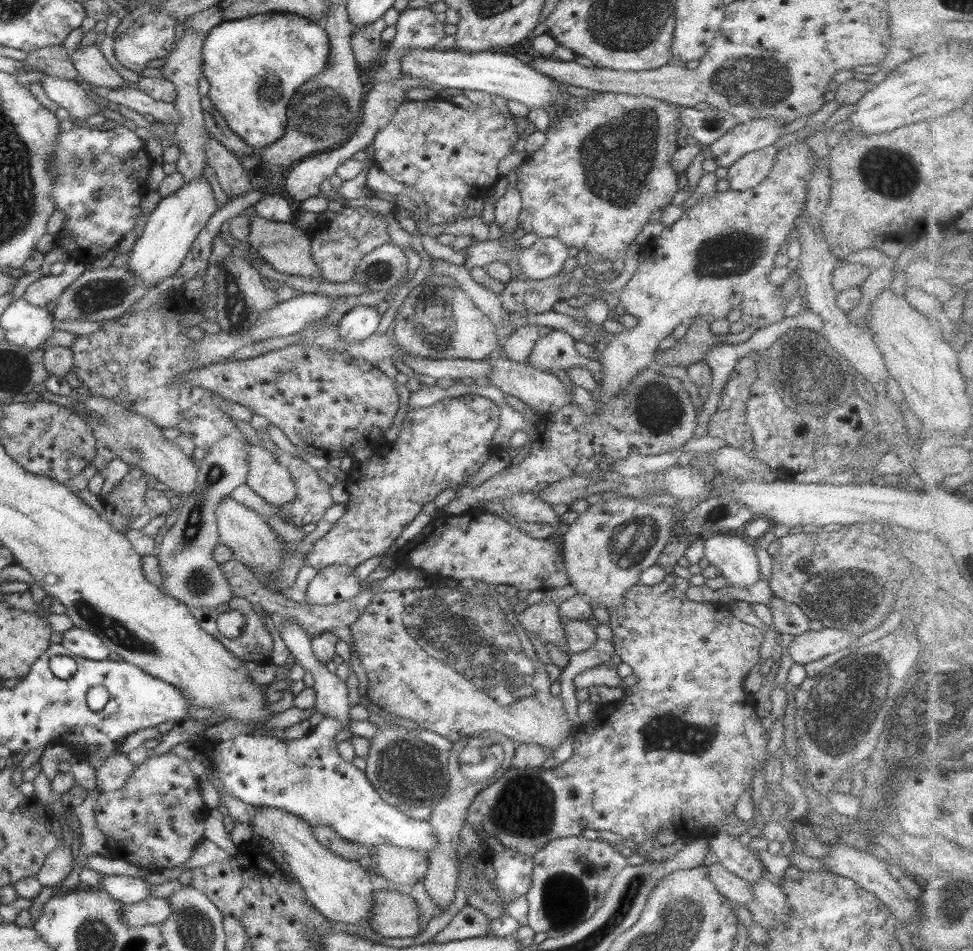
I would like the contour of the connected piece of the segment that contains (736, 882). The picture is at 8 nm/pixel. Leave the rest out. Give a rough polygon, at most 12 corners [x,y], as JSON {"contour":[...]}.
{"contour":[[719,863],[704,866],[725,899],[745,905],[752,900],[749,883]]}

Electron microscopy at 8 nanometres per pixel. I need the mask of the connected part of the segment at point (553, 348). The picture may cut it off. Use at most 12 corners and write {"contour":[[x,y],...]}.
{"contour":[[563,329],[540,336],[525,358],[545,368],[585,368],[599,376],[600,362],[580,356]]}

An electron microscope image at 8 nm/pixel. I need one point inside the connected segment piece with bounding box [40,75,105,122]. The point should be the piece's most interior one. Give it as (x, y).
(66, 93)

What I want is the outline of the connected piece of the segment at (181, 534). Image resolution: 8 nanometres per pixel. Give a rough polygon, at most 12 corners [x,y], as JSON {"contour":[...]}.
{"contour":[[222,437],[153,555],[161,594],[188,609],[233,596],[213,561],[215,506],[246,483],[242,440]]}

